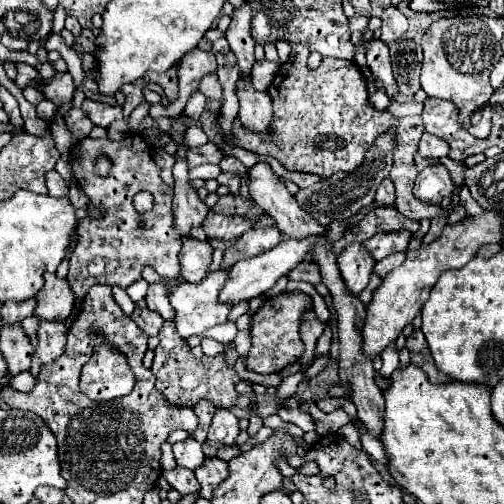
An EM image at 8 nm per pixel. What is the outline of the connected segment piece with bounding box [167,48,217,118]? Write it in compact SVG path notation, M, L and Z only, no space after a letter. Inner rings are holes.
M199 48L187 52L187 56L183 56L183 60L177 66L177 74L179 74L179 98L175 102L169 102L169 118L177 116L177 112L181 112L185 108L185 102L189 100L189 96L193 92L197 92L197 86L201 82L201 78L209 72L217 70L217 62L213 52L203 52Z

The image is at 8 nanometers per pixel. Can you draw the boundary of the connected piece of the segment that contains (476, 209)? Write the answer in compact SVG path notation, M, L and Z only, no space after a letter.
M465 185L461 186L461 206L467 210L467 214L479 214L479 212L483 212L483 208L471 198L469 189Z

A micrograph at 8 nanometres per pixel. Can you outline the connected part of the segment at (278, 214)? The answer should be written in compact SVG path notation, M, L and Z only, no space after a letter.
M255 164L255 166L251 168L249 192L251 192L253 202L259 204L259 206L277 222L279 232L283 232L287 238L303 240L303 238L309 238L309 236L325 236L325 228L319 226L317 220L313 220L307 212L303 212L303 210L297 206L295 198L287 192L287 188L285 188L283 182L275 176L275 172L271 170L269 164Z

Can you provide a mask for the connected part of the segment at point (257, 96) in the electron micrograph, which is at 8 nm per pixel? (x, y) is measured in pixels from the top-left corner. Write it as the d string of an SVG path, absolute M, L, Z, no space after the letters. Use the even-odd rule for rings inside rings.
M241 74L235 84L235 94L239 98L239 118L253 132L267 132L271 124L271 98L265 92L257 92L251 84L249 74Z

